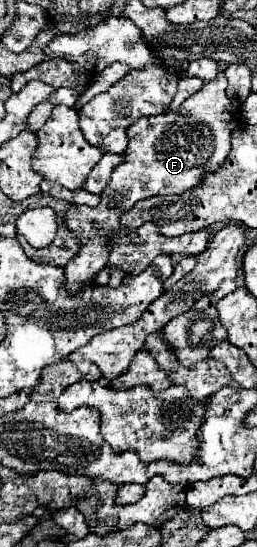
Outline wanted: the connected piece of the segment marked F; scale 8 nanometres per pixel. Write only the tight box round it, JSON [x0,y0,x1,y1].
[64,63,240,291]

